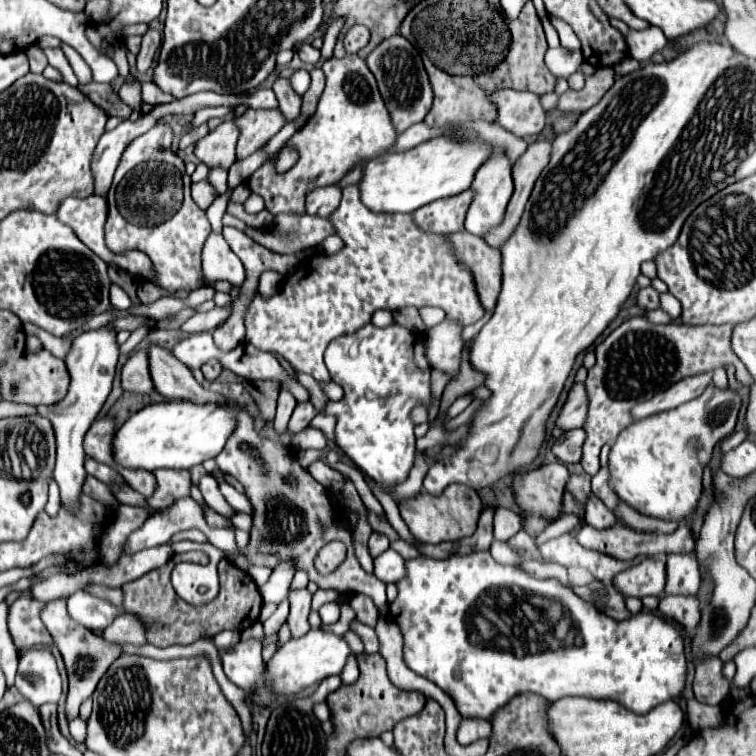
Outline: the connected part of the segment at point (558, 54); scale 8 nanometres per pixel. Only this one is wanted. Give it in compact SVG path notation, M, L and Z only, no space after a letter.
M555 47L555 49L549 49L547 55L545 55L545 65L547 69L555 75L555 77L563 77L563 79L569 79L581 65L583 61L583 55L581 53L573 53L573 51L567 51L563 47Z

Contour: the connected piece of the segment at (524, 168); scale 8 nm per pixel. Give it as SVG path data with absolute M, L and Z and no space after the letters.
M539 141L531 143L527 151L513 163L513 181L515 181L515 193L509 201L507 213L505 213L505 225L501 229L495 229L485 241L491 247L501 247L517 227L521 213L525 209L527 199L531 197L531 191L535 187L535 181L539 179L541 171L547 167L551 159L551 143L549 141Z

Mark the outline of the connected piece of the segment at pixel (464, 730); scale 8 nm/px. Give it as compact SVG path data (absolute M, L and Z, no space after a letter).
M463 719L457 731L457 741L461 745L469 745L479 739L489 739L491 737L491 723L481 721L481 719Z

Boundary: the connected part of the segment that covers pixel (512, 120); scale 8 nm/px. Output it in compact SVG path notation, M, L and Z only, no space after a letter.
M501 89L493 95L497 103L497 121L517 137L539 135L547 123L547 111L541 105L541 97L527 91Z

